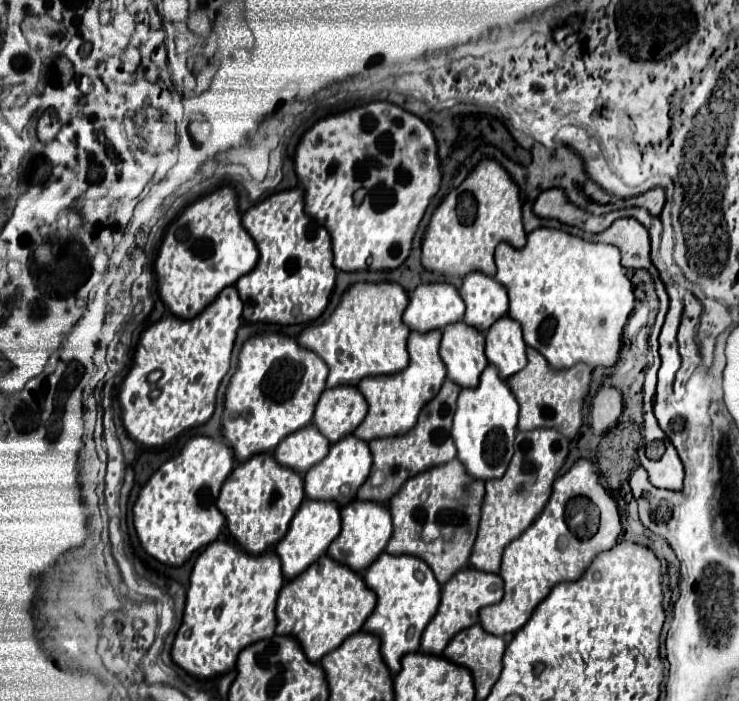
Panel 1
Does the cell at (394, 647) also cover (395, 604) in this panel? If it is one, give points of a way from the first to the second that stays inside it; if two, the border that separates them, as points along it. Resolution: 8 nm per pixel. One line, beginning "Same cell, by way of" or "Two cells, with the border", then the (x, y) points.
Same cell, by way of (394, 629)

